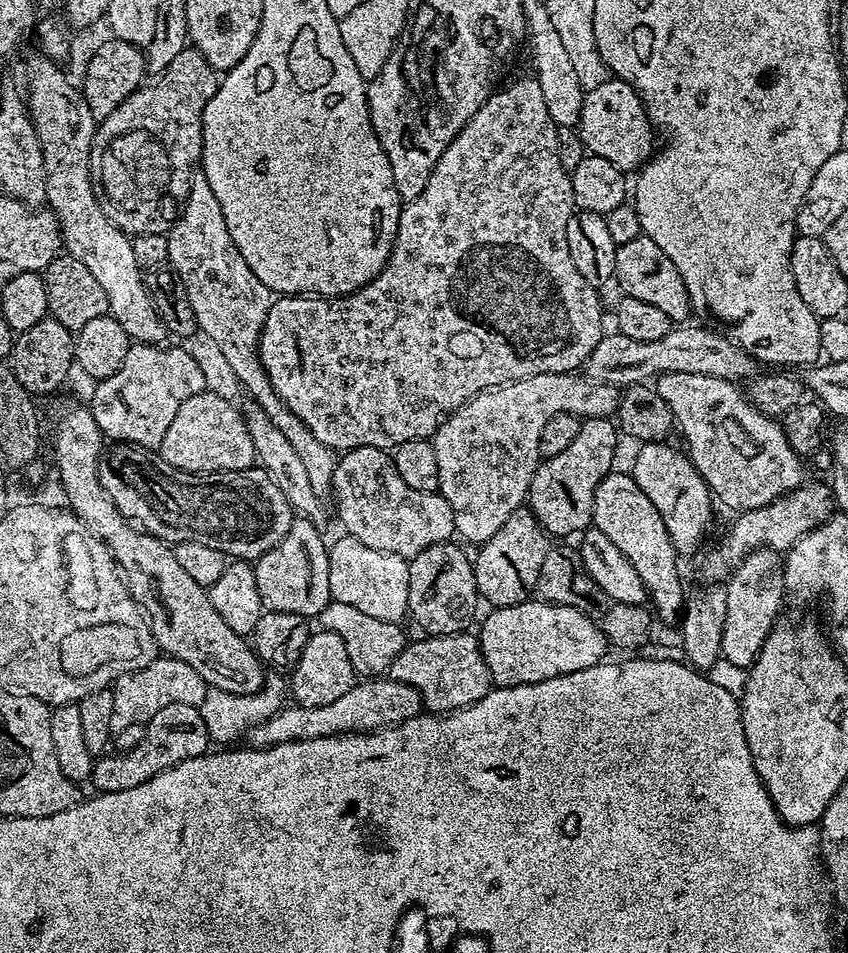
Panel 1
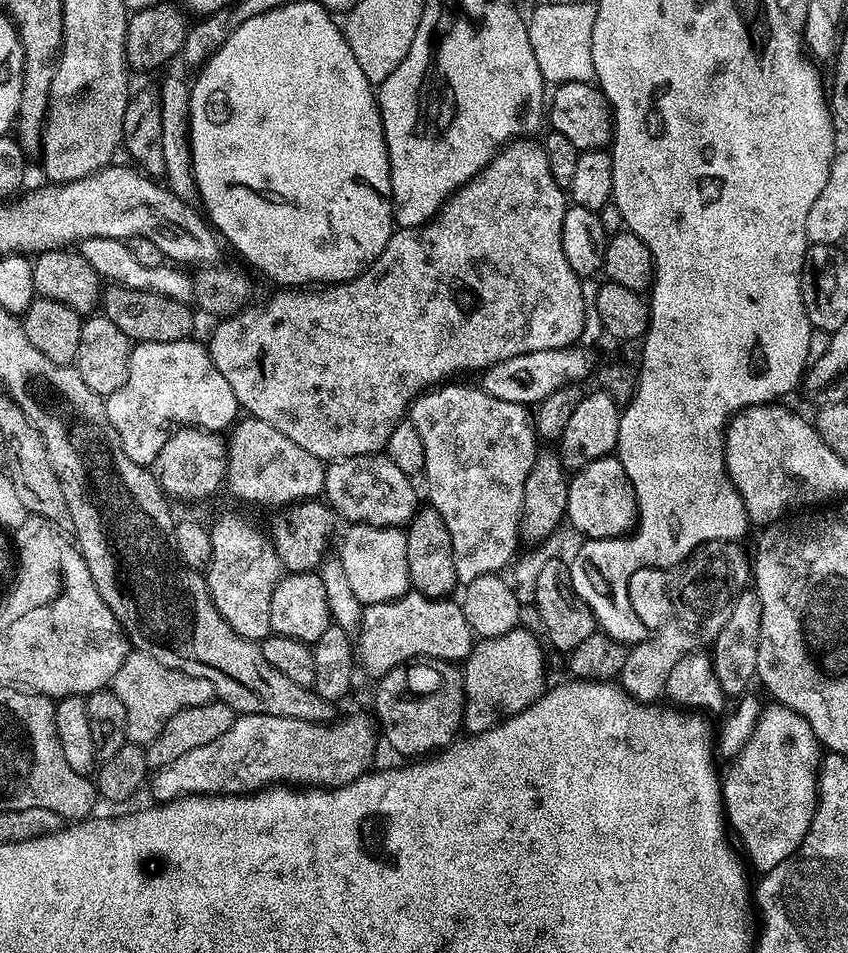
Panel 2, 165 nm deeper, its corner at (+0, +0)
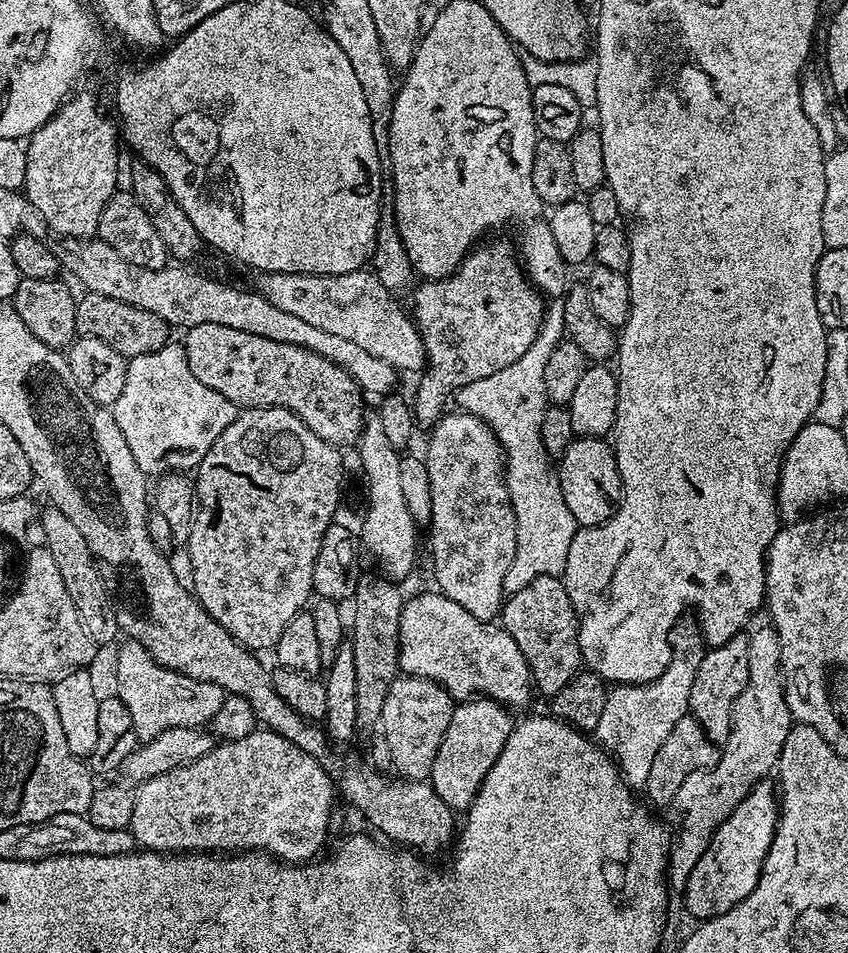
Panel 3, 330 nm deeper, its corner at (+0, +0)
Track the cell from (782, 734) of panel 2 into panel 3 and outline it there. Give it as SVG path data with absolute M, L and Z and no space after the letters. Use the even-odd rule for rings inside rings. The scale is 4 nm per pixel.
M768 778L762 779L746 794L746 798L742 798L742 802L738 802L734 814L730 814L730 818L718 826L714 838L710 838L710 846L706 846L706 854L698 858L698 866L690 870L682 899L693 921L703 922L718 914L726 914L726 910L738 906L738 902L742 902L742 898L758 886L760 871L780 817L778 792L773 781L772 784L770 781Z

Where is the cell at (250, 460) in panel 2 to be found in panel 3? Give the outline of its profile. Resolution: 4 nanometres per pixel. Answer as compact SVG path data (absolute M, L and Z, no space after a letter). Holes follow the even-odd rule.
M271 406L245 408L236 415L234 422L230 422L230 426L226 426L226 430L222 430L218 442L214 442L214 446L206 450L194 469L194 515L186 541L188 560L192 563L190 588L200 605L208 611L210 618L218 621L236 639L236 643L249 650L275 649L278 638L282 638L282 630L286 630L286 626L296 615L305 611L306 605L313 599L314 562L324 541L325 530L337 519L336 507L340 504L340 483L344 480L344 460L340 457L340 452L337 445L318 438L318 434L314 434L314 430L307 428L302 418L298 418L290 410Z

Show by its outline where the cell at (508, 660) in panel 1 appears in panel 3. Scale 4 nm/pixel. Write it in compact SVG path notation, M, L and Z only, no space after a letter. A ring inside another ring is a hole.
M469 698L453 707L450 726L446 726L446 734L442 734L442 746L438 746L438 754L434 754L430 777L432 788L448 808L467 809L478 794L490 766L494 766L498 754L502 754L506 738L510 738L514 727L511 715L505 705L489 698Z

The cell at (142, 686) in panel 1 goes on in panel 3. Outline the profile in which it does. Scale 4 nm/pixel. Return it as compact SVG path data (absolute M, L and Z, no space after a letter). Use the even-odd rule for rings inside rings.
M125 639L124 645L116 652L116 688L114 694L130 710L130 722L137 737L141 741L152 740L162 730L171 728L199 728L207 725L218 714L226 695L224 689L206 680L195 680L190 676L183 676L169 668L163 668L159 662L142 646L142 642Z

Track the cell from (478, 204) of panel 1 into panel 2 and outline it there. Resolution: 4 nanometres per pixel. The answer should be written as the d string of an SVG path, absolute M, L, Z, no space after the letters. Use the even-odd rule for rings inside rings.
M517 138L505 144L503 148L497 151L496 157L491 160L474 179L466 182L459 188L459 190L440 207L439 212L437 212L427 224L422 224L419 228L400 228L399 230L393 231L392 236L382 250L382 254L378 254L375 262L372 263L361 276L356 277L355 280L350 280L342 284L333 284L327 290L322 291L324 293L306 292L310 290L280 290L277 296L270 297L261 308L245 307L243 310L229 315L227 318L221 319L224 321L213 330L212 337L206 340L206 347L210 358L214 362L214 366L218 366L222 378L226 378L226 382L230 382L230 390L234 390L234 398L239 402L241 409L243 409L249 417L270 422L274 426L274 430L282 430L282 434L286 434L286 438L290 438L290 442L298 442L298 446L302 446L302 450L310 450L310 454L314 454L319 460L331 462L341 460L342 458L350 458L351 456L370 456L383 453L385 449L387 449L388 439L394 430L394 426L405 419L412 401L415 400L421 392L445 383L449 378L455 377L452 376L455 372L473 372L473 374L479 374L483 372L484 369L494 366L494 362L502 362L506 358L514 358L518 354L526 354L534 350L567 348L575 345L584 335L584 303L582 302L582 290L580 289L581 277L577 276L576 272L571 269L566 254L562 254L562 222L566 218L566 210L570 207L570 200L566 195L565 189L560 187L550 172L550 165L544 153L543 143L536 141L535 144L534 141L535 139L532 138Z

